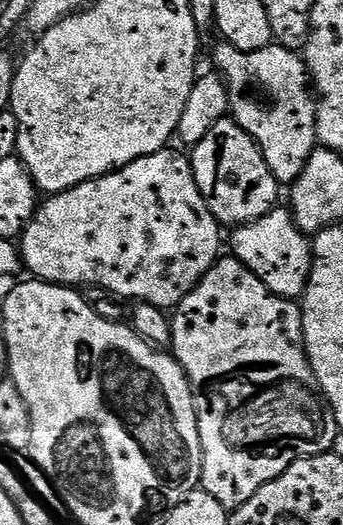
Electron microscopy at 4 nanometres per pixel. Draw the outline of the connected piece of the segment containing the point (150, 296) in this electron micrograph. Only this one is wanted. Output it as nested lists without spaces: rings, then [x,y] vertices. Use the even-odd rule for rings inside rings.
[[[173,148],[157,150],[155,154],[144,156],[140,160],[136,160],[132,164],[120,167],[111,174],[105,174],[99,178],[88,180],[79,186],[68,188],[59,194],[49,195],[34,211],[34,218],[26,226],[25,234],[21,235],[20,246],[25,251],[24,258],[30,261],[30,270],[35,279],[43,282],[56,282],[59,286],[69,286],[71,288],[101,288],[107,295],[117,296],[119,299],[137,300],[139,303],[154,305],[156,308],[170,312],[173,311],[184,300],[184,296],[188,296],[194,291],[199,280],[214,267],[215,262],[220,257],[220,251],[224,246],[224,234],[220,229],[220,224],[212,216],[212,212],[208,208],[208,204],[204,204],[204,196],[200,196],[200,188],[194,179],[194,167],[191,159],[186,158],[182,154],[177,154]]]

